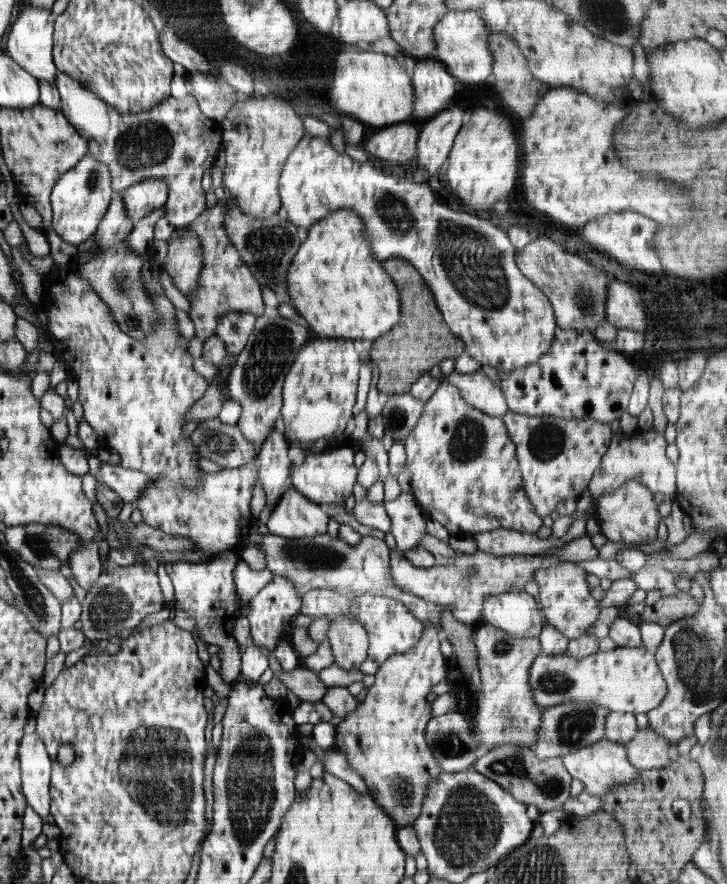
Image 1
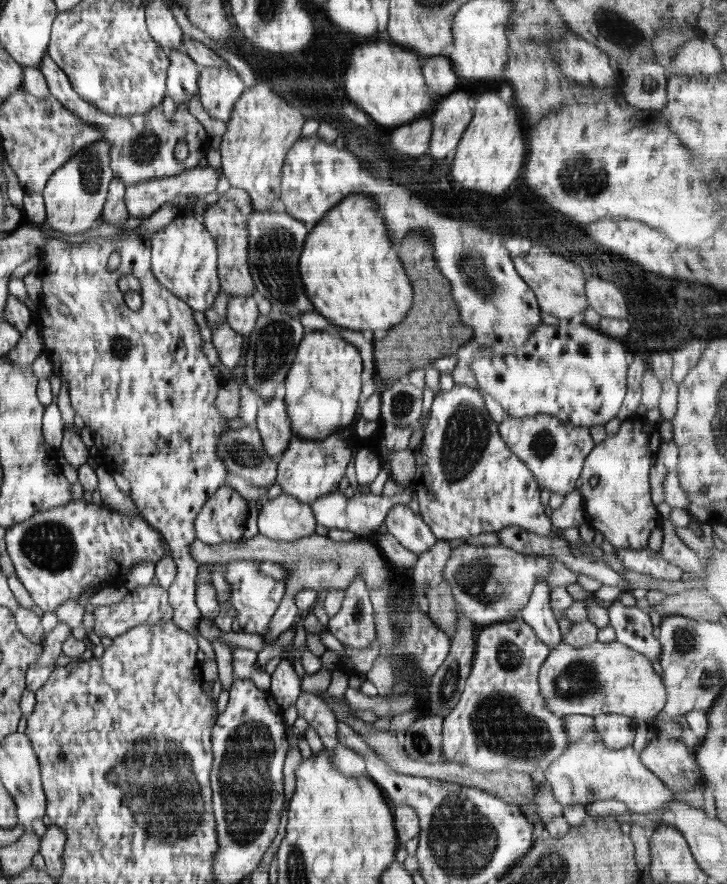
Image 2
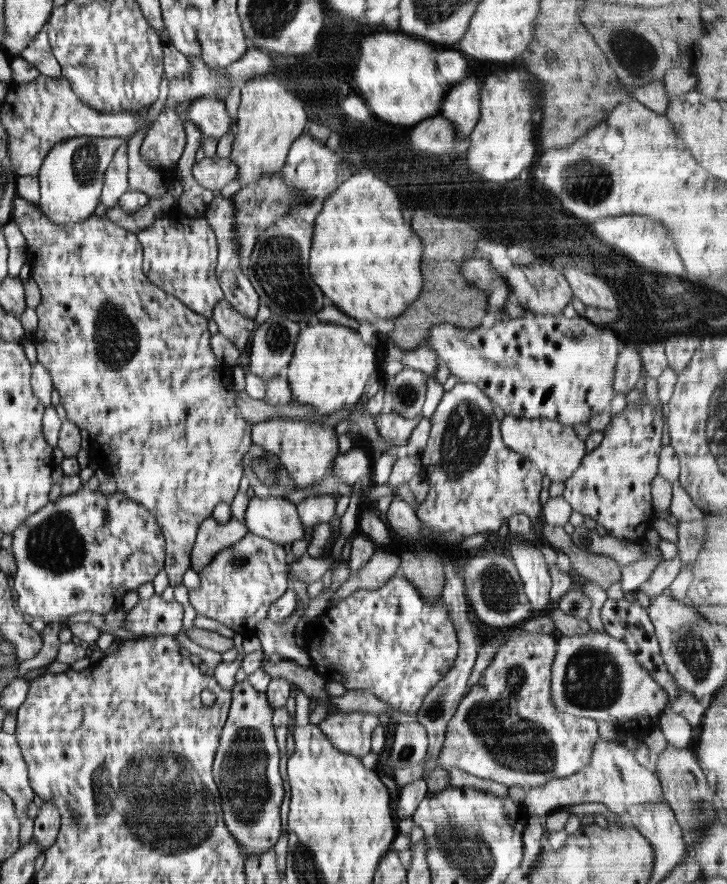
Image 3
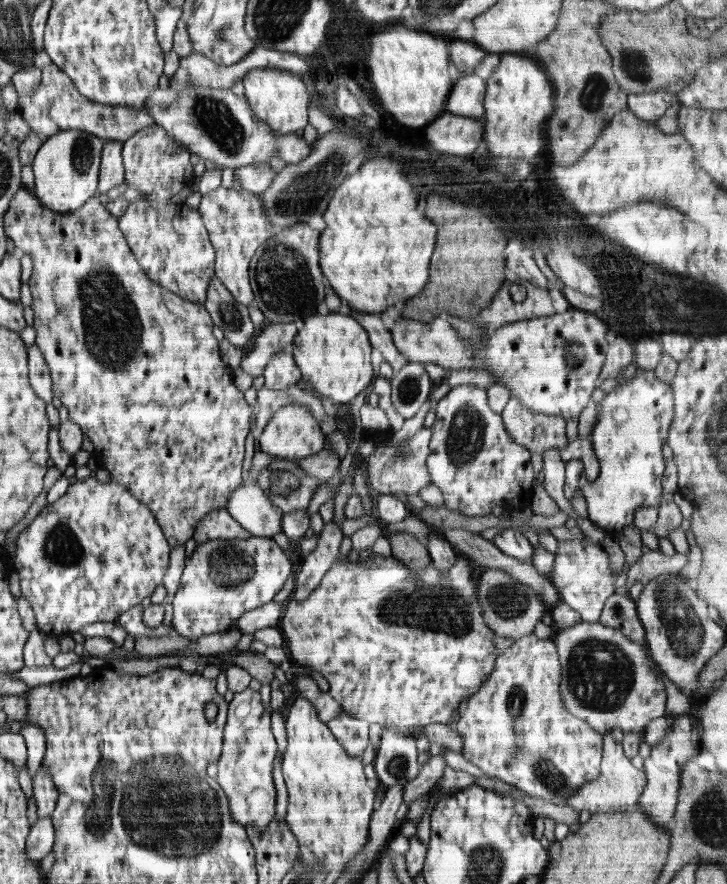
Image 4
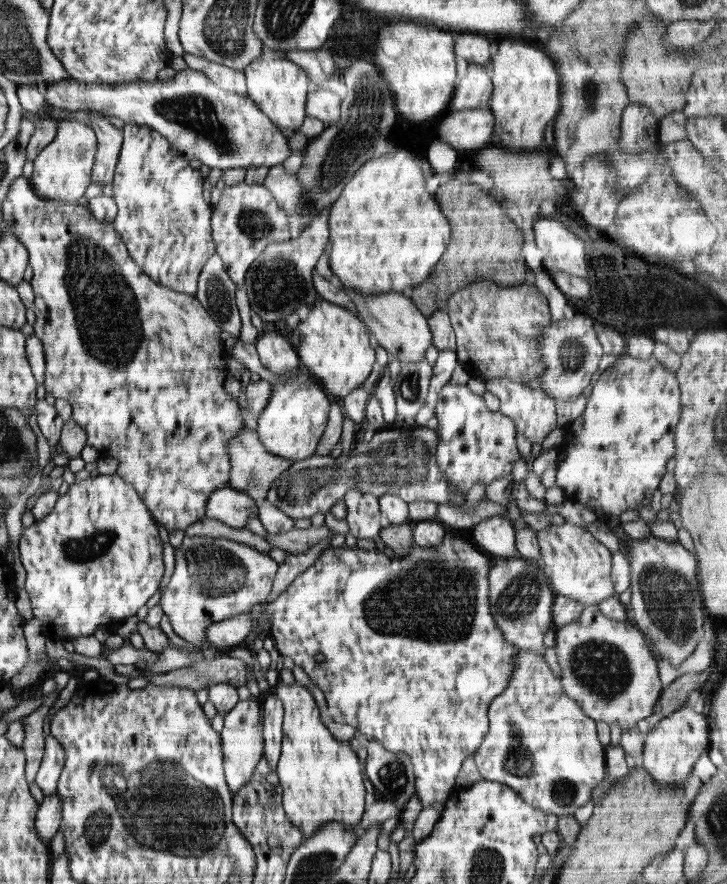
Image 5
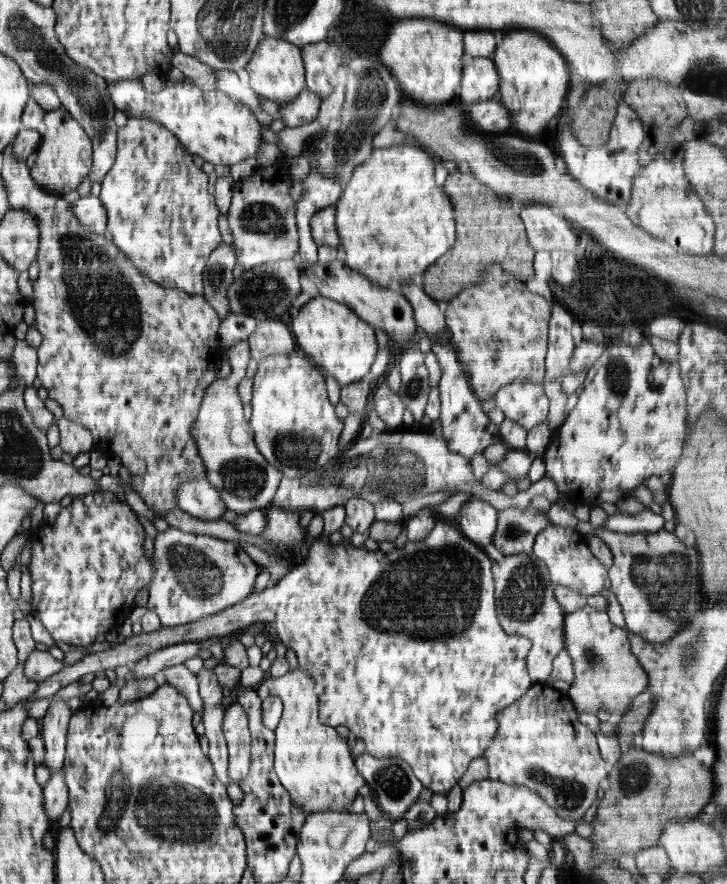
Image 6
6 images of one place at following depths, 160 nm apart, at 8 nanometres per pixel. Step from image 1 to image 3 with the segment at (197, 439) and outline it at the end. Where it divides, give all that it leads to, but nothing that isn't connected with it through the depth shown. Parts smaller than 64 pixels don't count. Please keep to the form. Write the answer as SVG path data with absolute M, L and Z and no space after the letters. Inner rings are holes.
M251 443L243 458L244 475L250 480L250 493L257 497L286 499L286 493L294 489L288 471L272 452Z

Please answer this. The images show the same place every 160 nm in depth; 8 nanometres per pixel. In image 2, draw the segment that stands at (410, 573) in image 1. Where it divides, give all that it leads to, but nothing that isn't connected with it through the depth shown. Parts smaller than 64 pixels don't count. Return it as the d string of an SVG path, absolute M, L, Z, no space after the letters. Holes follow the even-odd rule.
M459 543L454 544L451 557L446 561L439 578L446 579L451 586L455 602L463 610L462 614L465 617L470 618L475 624L490 626L508 621L515 612L523 609L536 581L547 578L550 570L550 558L546 556L524 557L524 553L503 547L501 544L482 546Z

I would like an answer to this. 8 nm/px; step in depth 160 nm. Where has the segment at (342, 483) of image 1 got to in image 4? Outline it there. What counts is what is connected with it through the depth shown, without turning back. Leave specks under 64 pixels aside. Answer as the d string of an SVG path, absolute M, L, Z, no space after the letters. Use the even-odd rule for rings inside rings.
M288 404L288 406L280 406L274 412L274 416L256 439L256 447L266 454L277 456L282 460L296 462L298 459L303 459L324 450L325 438L326 436L320 429L320 424L312 416L308 406Z

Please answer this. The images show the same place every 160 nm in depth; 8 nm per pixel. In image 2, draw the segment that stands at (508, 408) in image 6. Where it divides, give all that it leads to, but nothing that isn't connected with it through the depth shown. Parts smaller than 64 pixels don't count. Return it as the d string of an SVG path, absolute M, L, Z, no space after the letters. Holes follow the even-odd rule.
M509 415L499 424L499 435L508 448L528 467L541 491L560 493L562 496L576 491L576 481L584 461L596 446L588 427L562 423L551 415L515 418Z

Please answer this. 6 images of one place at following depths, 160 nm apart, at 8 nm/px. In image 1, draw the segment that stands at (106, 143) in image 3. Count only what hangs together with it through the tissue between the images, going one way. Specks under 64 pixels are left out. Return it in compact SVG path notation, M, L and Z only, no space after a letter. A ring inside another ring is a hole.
M86 153L74 168L60 176L52 188L50 200L53 229L67 243L78 246L96 234L97 226L110 204L113 193L111 170L96 160L94 155Z

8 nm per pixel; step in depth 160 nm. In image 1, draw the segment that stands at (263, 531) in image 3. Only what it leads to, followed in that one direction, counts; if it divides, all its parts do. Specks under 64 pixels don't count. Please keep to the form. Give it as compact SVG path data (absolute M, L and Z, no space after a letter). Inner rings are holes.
M288 487L271 510L267 527L282 538L312 538L326 534L329 516L323 506Z

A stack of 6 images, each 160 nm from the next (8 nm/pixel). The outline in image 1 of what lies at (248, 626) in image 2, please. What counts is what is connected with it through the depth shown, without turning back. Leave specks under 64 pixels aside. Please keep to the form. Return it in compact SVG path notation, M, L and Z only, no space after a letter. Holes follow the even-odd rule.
M274 576L260 592L249 598L248 605L251 611L246 617L250 623L253 642L261 647L266 646L268 649L274 649L283 636L282 630L284 630L284 627L293 617L298 616L301 598L302 594L295 590L293 582L287 580L285 576Z

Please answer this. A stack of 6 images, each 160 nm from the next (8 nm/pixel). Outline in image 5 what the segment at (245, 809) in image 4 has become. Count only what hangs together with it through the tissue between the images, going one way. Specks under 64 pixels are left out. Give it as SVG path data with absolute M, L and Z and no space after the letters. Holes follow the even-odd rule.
M254 699L238 701L234 708L224 716L224 726L221 731L221 751L223 752L225 779L232 796L245 785L246 781L249 781L256 764L264 754L261 706L262 701Z

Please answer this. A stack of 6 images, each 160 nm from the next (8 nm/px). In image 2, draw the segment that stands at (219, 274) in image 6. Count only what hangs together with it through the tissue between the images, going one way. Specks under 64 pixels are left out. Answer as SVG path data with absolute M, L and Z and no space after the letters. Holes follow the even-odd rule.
M222 321L215 329L212 329L212 344L218 351L220 362L230 371L240 362L242 348L246 342L239 332L236 332L230 323Z

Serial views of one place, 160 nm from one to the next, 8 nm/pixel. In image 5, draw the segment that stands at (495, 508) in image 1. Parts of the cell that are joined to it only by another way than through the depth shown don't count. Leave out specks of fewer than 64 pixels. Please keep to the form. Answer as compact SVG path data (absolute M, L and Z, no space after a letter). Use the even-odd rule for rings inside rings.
M447 383L440 391L435 417L439 436L437 463L452 494L466 496L476 484L488 486L501 476L511 476L511 461L522 457L516 446L517 430L499 411L490 412L482 396L472 393L466 385Z

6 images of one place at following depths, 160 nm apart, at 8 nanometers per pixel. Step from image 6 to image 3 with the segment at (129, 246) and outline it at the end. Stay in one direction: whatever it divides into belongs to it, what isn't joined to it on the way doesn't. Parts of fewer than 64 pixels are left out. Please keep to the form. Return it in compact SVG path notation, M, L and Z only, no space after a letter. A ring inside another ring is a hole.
M164 108L144 134L140 156L146 164L164 176L168 184L179 180L171 166L180 160L187 144L183 120L172 108ZM165 215L135 235L141 244L143 271L148 280L164 292L174 295L194 312L210 319L213 308L222 298L215 273L217 242L211 226L205 223L191 224L187 220Z

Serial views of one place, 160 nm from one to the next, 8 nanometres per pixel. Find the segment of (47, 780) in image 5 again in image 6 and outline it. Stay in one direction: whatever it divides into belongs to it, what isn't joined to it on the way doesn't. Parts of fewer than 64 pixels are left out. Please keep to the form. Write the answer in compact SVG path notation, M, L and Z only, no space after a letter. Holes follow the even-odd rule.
M49 699L45 717L40 721L40 735L45 744L45 762L51 776L65 764L65 746L72 711L64 700Z

